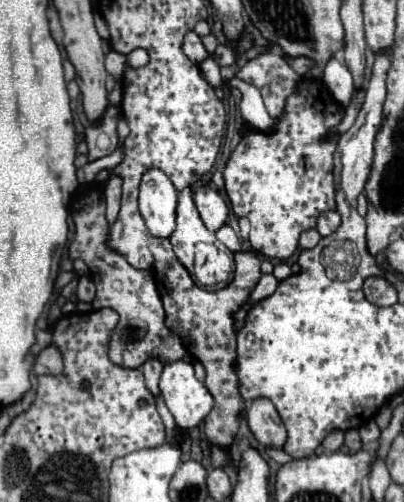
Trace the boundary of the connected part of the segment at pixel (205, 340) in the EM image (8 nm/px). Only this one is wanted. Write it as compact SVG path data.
M149 235L147 239L147 247L155 257L153 263L153 277L163 301L163 309L165 309L165 325L181 337L185 349L203 363L205 371L207 371L207 381L205 385L209 387L209 393L215 399L215 407L213 411L207 415L205 419L205 435L207 439L221 447L221 449L229 449L233 443L233 437L239 429L239 417L245 411L245 399L239 393L237 387L237 333L233 327L233 313L239 311L243 305L249 303L249 295L255 289L261 271L259 271L259 257L253 253L235 253L235 277L233 281L219 289L219 291L205 291L201 287L197 287L189 275L189 271L179 263L179 259L175 257L169 239L161 239L161 237L153 237Z

